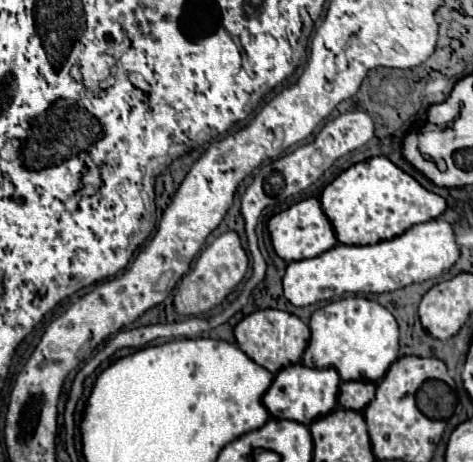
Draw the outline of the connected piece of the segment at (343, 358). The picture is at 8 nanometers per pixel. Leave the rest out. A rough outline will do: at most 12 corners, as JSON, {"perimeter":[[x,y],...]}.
{"perimeter":[[343,297],[311,315],[303,365],[379,381],[399,357],[395,317]]}

